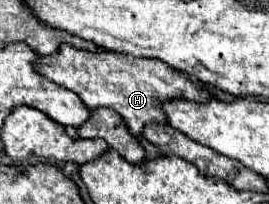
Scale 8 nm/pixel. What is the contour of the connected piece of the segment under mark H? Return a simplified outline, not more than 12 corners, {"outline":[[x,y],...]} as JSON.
{"outline":[[64,45],[36,69],[134,137],[214,99],[160,59]]}

